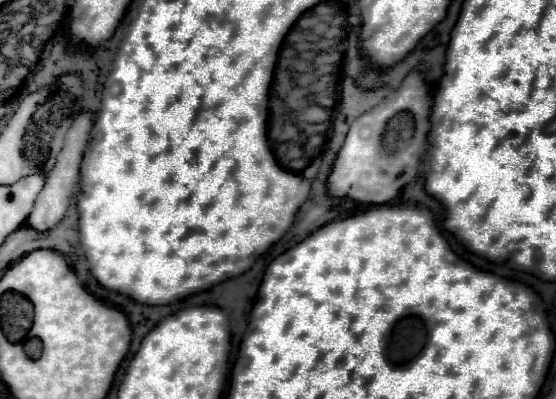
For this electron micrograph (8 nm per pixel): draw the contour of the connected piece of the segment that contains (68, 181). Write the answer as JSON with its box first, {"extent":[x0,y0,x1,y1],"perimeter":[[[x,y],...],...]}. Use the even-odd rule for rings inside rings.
{"extent":[27,112,93,232],"perimeter":[[[83,112],[79,114],[75,120],[73,120],[73,126],[71,126],[71,132],[67,132],[67,140],[65,140],[65,146],[63,150],[59,152],[59,160],[55,164],[55,168],[49,172],[49,176],[45,178],[45,186],[43,190],[39,192],[37,200],[35,200],[35,206],[33,206],[33,212],[29,214],[27,218],[27,226],[37,230],[37,232],[47,232],[51,230],[57,222],[63,220],[67,208],[69,208],[69,196],[73,194],[75,186],[77,186],[77,180],[79,180],[79,166],[81,166],[81,158],[83,158],[83,152],[87,148],[87,140],[89,140],[89,132],[91,132],[91,126],[93,126],[93,116],[89,112]]]}

